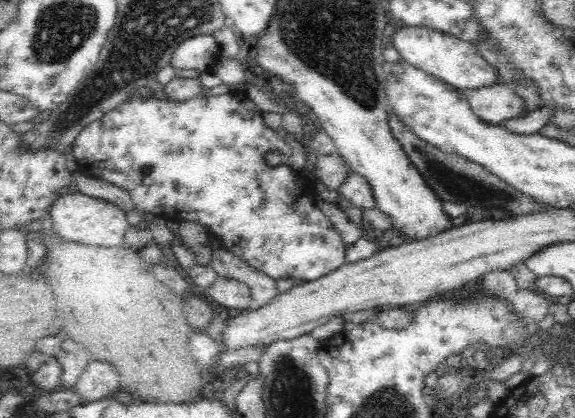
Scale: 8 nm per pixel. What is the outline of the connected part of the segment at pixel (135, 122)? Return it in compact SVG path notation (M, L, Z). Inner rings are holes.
M140 89L134 93L133 97L127 102L122 102L118 105L117 109L106 113L99 121L94 121L87 125L78 135L73 142L74 156L76 156L77 169L79 174L87 176L94 176L100 179L105 179L108 183L113 183L116 187L124 189L130 194L130 197L138 209L144 209L150 214L160 216L166 221L168 220L184 220L196 222L207 228L210 234L215 236L219 242L219 247L233 253L242 261L249 264L250 267L261 271L280 281L284 278L292 278L296 280L296 285L305 284L309 281L314 281L335 269L345 264L345 249L346 244L340 237L338 230L330 222L330 219L322 214L322 211L316 205L316 193L312 180L301 170L296 172L290 166L280 165L278 167L270 167L266 164L264 153L270 150L278 150L282 155L290 157L293 155L292 149L284 143L283 139L278 137L276 131L271 130L265 126L262 118L262 111L257 105L251 101L246 92L228 92L228 91L215 91L214 93L206 93L184 102L172 102L170 99L158 101L158 99L141 99L143 95L147 95L147 89ZM144 165L153 167L150 175L143 175L141 172Z

